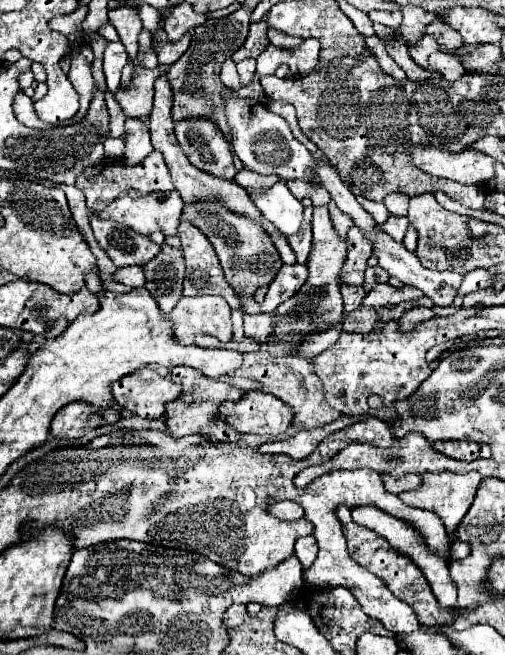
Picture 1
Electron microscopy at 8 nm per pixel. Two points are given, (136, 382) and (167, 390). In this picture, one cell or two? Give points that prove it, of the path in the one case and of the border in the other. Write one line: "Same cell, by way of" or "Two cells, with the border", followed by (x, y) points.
Same cell, by way of (152, 387)

